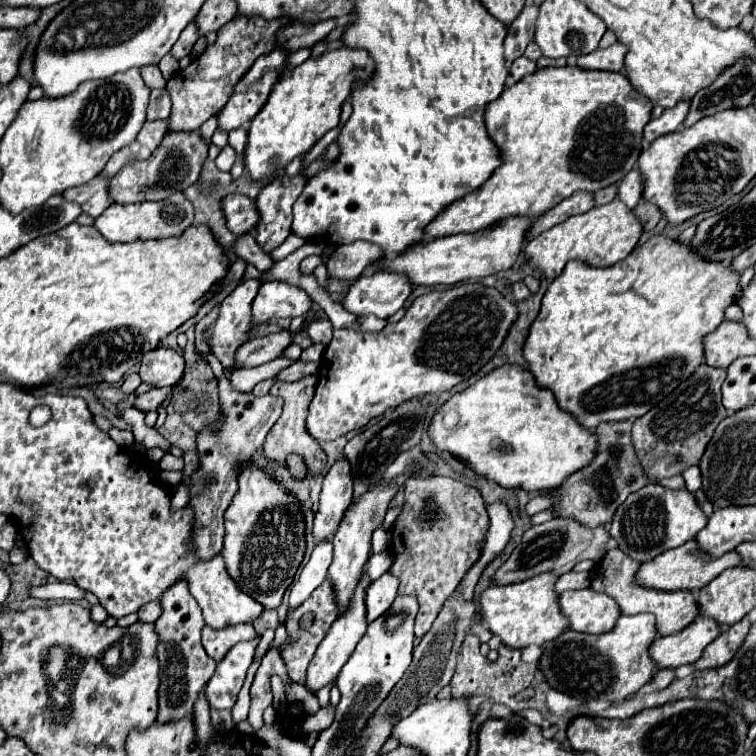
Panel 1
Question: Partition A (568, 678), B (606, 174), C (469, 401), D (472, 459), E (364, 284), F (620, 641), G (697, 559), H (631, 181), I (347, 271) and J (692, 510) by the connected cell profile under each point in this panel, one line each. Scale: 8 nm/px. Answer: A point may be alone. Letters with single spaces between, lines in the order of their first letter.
A F
B
C D
E
G
H
I
J

